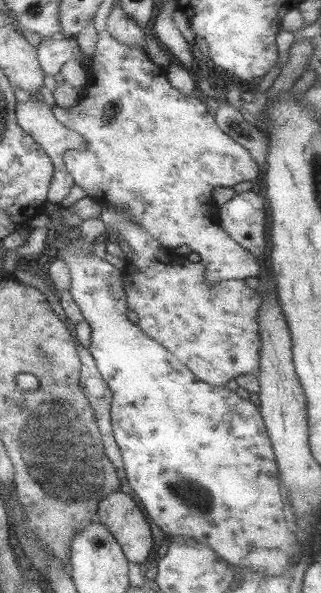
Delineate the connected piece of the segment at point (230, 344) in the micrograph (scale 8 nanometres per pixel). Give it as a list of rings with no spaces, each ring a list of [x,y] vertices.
[[[106,204],[102,218],[134,249],[132,256],[127,257],[129,264],[124,272],[130,309],[140,315],[140,327],[150,337],[164,343],[164,347],[168,347],[172,353],[176,353],[199,379],[206,380],[214,386],[226,386],[232,379],[236,380],[242,375],[256,374],[260,377],[264,345],[260,314],[262,304],[266,300],[262,289],[252,289],[244,279],[224,279],[216,285],[206,283],[206,263],[190,261],[187,256],[176,254],[173,248],[166,247],[140,222],[136,222],[130,210],[126,210],[120,204]]]

